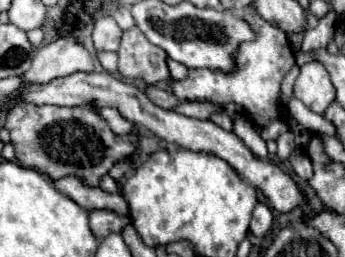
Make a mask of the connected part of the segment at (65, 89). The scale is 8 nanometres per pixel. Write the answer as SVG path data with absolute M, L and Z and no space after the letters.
M72 73L60 79L54 79L52 83L44 85L44 87L24 87L24 97L22 101L32 101L36 105L66 105L66 107L114 107L120 111L120 115L132 123L138 123L144 129L150 129L154 135L158 135L160 139L164 139L166 143L174 143L180 145L184 149L190 151L200 151L200 153L212 153L212 155L220 155L224 161L228 161L236 173L246 179L252 187L260 189L268 201L268 205L272 209L276 209L278 213L290 213L292 209L296 209L302 201L302 193L298 189L298 185L294 183L294 179L284 173L278 165L268 163L258 159L246 145L242 139L238 139L232 131L224 131L222 127L218 127L212 121L200 121L200 119L192 119L192 117L184 117L178 113L172 113L168 109L162 109L158 105L154 105L146 95L140 95L140 91L136 91L136 85L126 83L122 79L116 79L110 73Z

